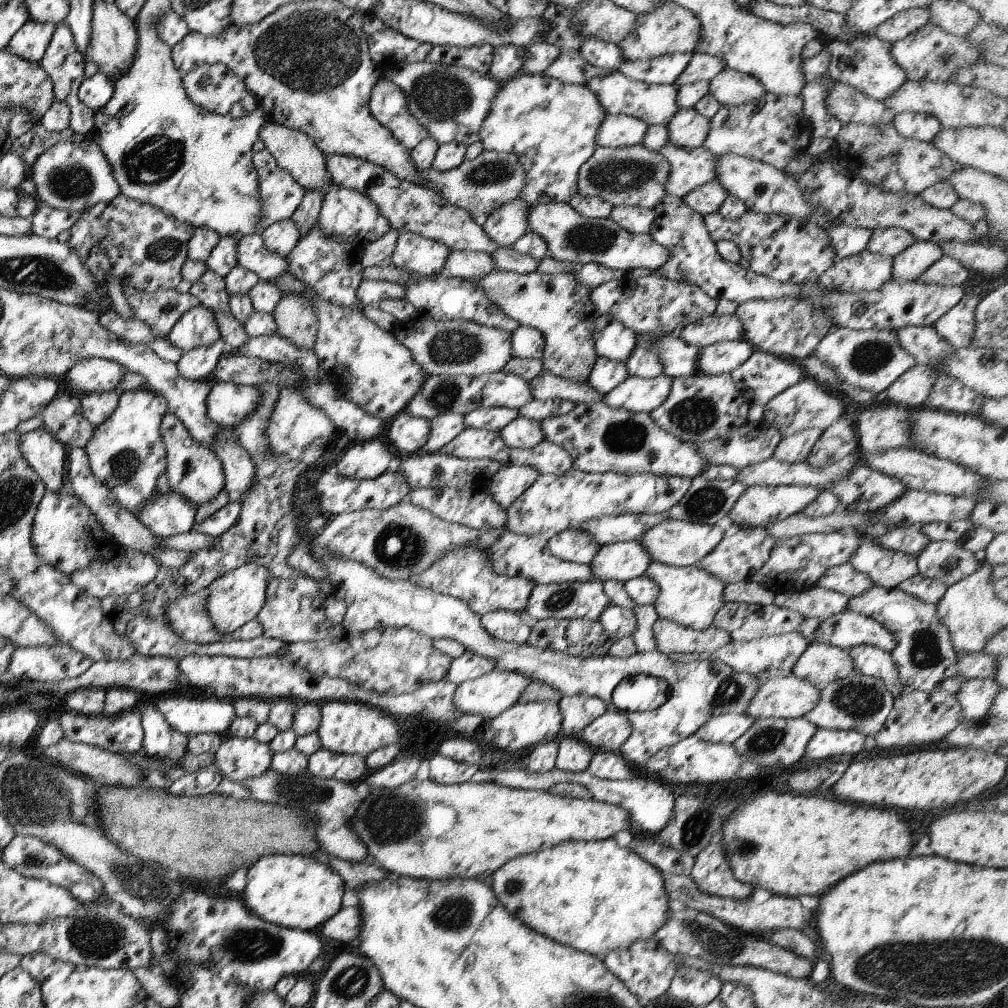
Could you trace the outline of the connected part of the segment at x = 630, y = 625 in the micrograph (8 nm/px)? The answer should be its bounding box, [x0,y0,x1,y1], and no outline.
[596,604,636,640]

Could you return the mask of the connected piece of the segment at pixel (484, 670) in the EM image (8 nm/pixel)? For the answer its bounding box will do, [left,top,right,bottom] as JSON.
[444,650,495,685]

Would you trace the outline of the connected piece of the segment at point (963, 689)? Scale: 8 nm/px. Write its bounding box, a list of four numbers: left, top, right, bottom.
[954,678,1000,721]

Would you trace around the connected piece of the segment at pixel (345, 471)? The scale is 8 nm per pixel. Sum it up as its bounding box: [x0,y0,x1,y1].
[333,438,390,480]

